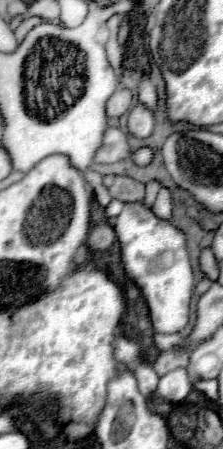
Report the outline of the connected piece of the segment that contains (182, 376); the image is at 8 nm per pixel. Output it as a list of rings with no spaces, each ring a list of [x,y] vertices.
[[[174,369],[174,371],[166,373],[164,377],[160,377],[160,383],[158,383],[158,389],[156,389],[156,393],[162,399],[174,401],[174,403],[186,399],[186,395],[190,391],[192,391],[192,383],[190,383],[186,369]]]

